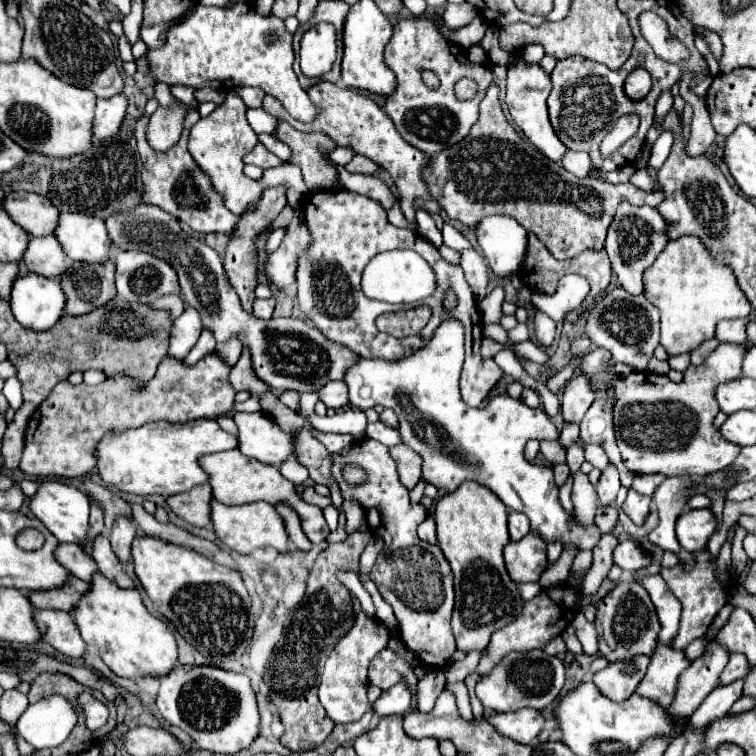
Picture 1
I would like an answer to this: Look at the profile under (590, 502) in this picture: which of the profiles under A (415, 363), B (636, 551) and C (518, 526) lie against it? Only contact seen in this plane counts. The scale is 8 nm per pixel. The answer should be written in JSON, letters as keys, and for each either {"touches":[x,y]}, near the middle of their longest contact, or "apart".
{"A":{"touches":[581,522]},"B":"apart","C":"apart"}

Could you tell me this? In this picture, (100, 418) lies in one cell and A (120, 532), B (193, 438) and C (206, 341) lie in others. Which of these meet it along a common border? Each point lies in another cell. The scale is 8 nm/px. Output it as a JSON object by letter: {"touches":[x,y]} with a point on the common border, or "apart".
{"A":"apart","B":{"touches":[140,426]},"C":{"touches":[198,360]}}

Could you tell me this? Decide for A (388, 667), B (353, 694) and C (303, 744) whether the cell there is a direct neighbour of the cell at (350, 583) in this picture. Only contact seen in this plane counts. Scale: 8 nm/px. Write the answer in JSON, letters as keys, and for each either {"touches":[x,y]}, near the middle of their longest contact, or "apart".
{"A":"apart","B":{"touches":[367,613]},"C":{"touches":[340,582]}}

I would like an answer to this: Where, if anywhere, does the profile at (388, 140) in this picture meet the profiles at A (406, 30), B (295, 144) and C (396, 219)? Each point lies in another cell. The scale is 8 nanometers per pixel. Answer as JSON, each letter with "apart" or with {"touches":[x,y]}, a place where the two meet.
{"A":{"touches":[401,135]},"B":{"touches":[308,131]},"C":{"touches":[403,211]}}

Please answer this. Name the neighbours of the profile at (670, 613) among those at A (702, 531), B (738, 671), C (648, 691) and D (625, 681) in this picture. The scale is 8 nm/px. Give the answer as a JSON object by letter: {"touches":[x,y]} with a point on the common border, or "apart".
{"A":"apart","B":"apart","C":{"touches":[665,644]},"D":"apart"}

